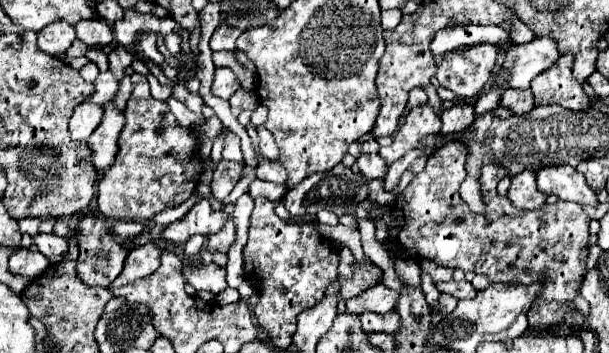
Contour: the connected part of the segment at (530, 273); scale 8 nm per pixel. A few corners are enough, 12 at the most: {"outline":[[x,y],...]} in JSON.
{"outline":[[447,143],[371,221],[422,259],[493,283],[547,277],[575,299],[589,219],[521,211],[481,167],[487,213],[457,193],[469,149]]}

